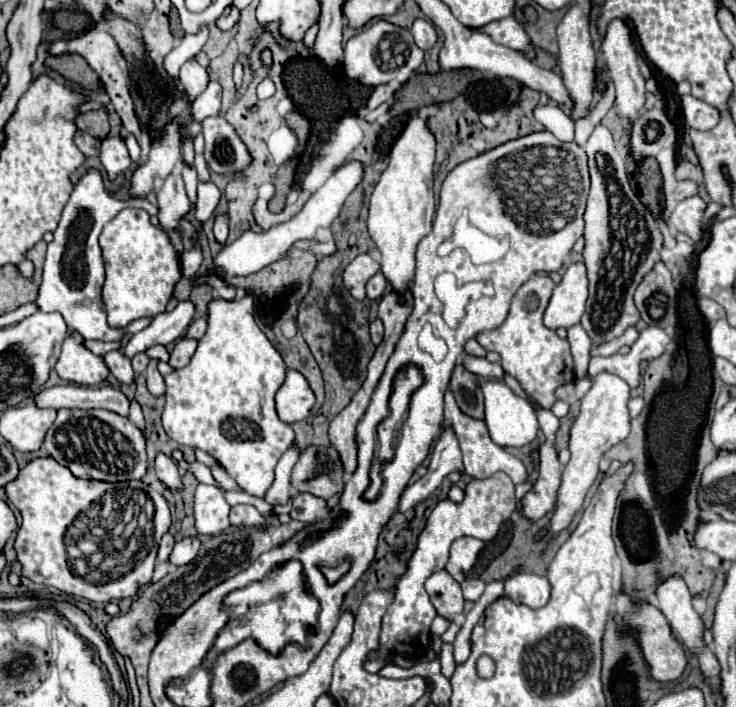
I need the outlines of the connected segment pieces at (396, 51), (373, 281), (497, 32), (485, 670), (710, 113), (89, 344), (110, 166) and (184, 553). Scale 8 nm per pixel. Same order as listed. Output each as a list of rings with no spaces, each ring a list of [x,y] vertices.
[[[378,20],[378,22],[370,24],[360,34],[352,36],[344,46],[344,72],[346,72],[346,76],[352,78],[352,80],[358,80],[360,84],[366,84],[366,86],[378,86],[378,84],[386,84],[386,82],[392,82],[392,80],[404,84],[410,78],[410,74],[414,70],[418,70],[418,66],[422,62],[424,62],[424,50],[420,50],[414,44],[414,38],[412,38],[410,30],[394,26],[386,20]]]
[[[376,272],[376,274],[366,282],[366,294],[368,294],[368,298],[370,298],[370,300],[380,298],[380,296],[384,294],[386,286],[388,286],[388,282],[386,282],[384,274],[382,274],[382,272]]]
[[[508,16],[504,20],[496,20],[492,24],[486,24],[484,28],[472,28],[474,32],[484,32],[488,34],[496,44],[502,44],[506,48],[512,48],[512,50],[526,50],[528,58],[532,58],[534,54],[534,46],[532,46],[532,40],[530,36],[526,34],[526,30],[518,24],[516,18]]]
[[[482,656],[478,660],[478,676],[480,678],[492,678],[494,676],[494,662],[488,656]]]
[[[682,96],[682,114],[684,114],[686,126],[696,130],[710,130],[720,120],[720,112],[714,106],[694,96]]]
[[[84,340],[84,346],[92,352],[92,354],[106,354],[110,350],[120,348],[120,342],[100,342],[100,340]]]
[[[122,136],[102,140],[100,160],[102,160],[104,170],[108,172],[108,178],[116,178],[116,174],[120,174],[122,170],[126,170],[132,164],[132,160],[128,156],[128,148],[126,148]]]
[[[182,538],[176,542],[176,546],[170,554],[169,562],[172,562],[174,566],[184,566],[184,564],[194,560],[194,556],[198,554],[198,548],[200,548],[198,538]]]

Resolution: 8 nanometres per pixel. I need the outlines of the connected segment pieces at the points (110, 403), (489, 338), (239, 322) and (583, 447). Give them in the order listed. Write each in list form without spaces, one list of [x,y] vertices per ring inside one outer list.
[[[74,384],[52,386],[38,392],[32,400],[38,408],[54,408],[54,410],[104,408],[120,416],[128,416],[128,406],[130,406],[130,400],[126,400],[126,396],[112,386],[102,386],[102,388],[86,388]]]
[[[532,276],[512,298],[512,306],[504,324],[492,332],[482,332],[476,340],[492,352],[502,356],[502,368],[506,374],[514,376],[522,390],[532,396],[540,406],[550,408],[556,402],[554,390],[566,382],[574,380],[572,374],[572,354],[568,340],[558,338],[554,330],[548,330],[542,324],[542,314],[548,306],[554,282],[550,276]]]
[[[246,292],[240,300],[214,298],[208,304],[208,330],[204,338],[198,340],[198,348],[190,360],[180,370],[168,374],[166,380],[166,406],[162,412],[162,426],[166,434],[178,444],[200,448],[214,456],[220,466],[244,488],[248,494],[264,496],[274,480],[274,466],[280,456],[292,446],[294,430],[290,424],[278,420],[274,408],[274,394],[282,386],[286,376],[286,366],[278,350],[270,344],[264,332],[254,320],[254,300]]]
[[[608,372],[598,374],[594,378],[594,386],[582,398],[580,414],[570,428],[568,448],[570,448],[572,456],[570,456],[570,462],[564,466],[562,482],[560,482],[558,496],[556,496],[556,508],[550,518],[550,526],[548,526],[552,536],[556,536],[564,528],[568,528],[574,514],[582,508],[582,502],[586,498],[588,488],[594,484],[594,480],[600,474],[598,462],[600,462],[602,454],[608,452],[614,444],[622,442],[628,436],[628,432],[630,432],[630,416],[628,416],[628,408],[626,408],[628,400],[630,400],[628,384],[622,378],[608,374]]]

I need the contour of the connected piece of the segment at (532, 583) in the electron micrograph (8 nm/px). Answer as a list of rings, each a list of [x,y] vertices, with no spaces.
[[[522,572],[506,580],[504,592],[518,604],[526,604],[530,608],[542,608],[550,600],[550,582],[546,576]]]

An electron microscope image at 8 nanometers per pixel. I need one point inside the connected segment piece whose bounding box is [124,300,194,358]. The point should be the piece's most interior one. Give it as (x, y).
(169, 326)

